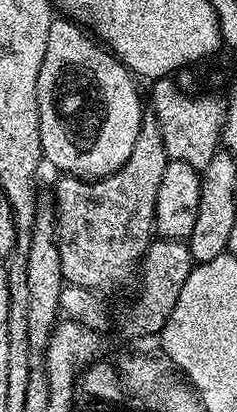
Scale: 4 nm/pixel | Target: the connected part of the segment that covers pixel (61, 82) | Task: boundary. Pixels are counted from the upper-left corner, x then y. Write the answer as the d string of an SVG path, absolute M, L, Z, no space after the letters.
M68 18L53 19L37 83L44 163L58 168L58 173L88 181L118 172L131 158L141 133L143 113L136 83L133 73L82 25Z

